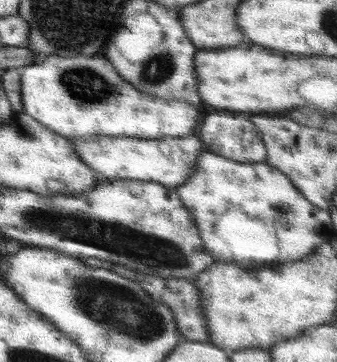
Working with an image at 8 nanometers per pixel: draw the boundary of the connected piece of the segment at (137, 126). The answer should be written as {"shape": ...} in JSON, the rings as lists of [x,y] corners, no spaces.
{"shape":[[[77,55],[72,57],[48,56],[35,64],[29,64],[16,72],[20,82],[21,99],[25,114],[69,138],[91,138],[91,136],[125,136],[141,139],[160,139],[165,136],[186,137],[193,135],[194,124],[199,124],[201,110],[182,100],[157,99],[137,90],[121,75],[107,57]]]}

